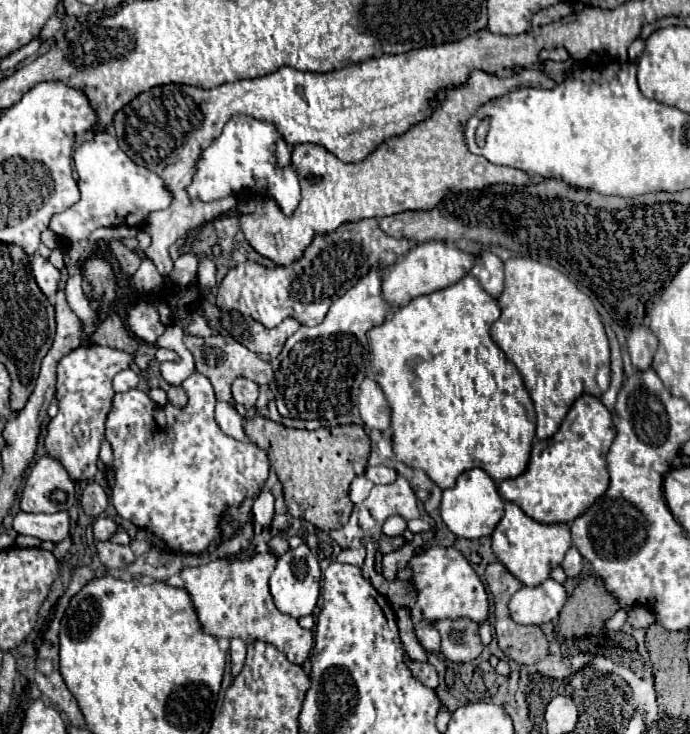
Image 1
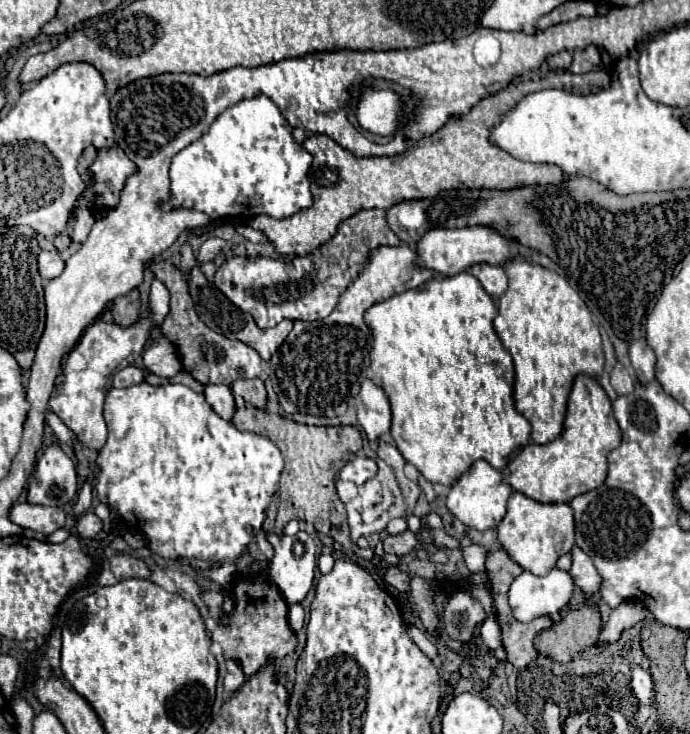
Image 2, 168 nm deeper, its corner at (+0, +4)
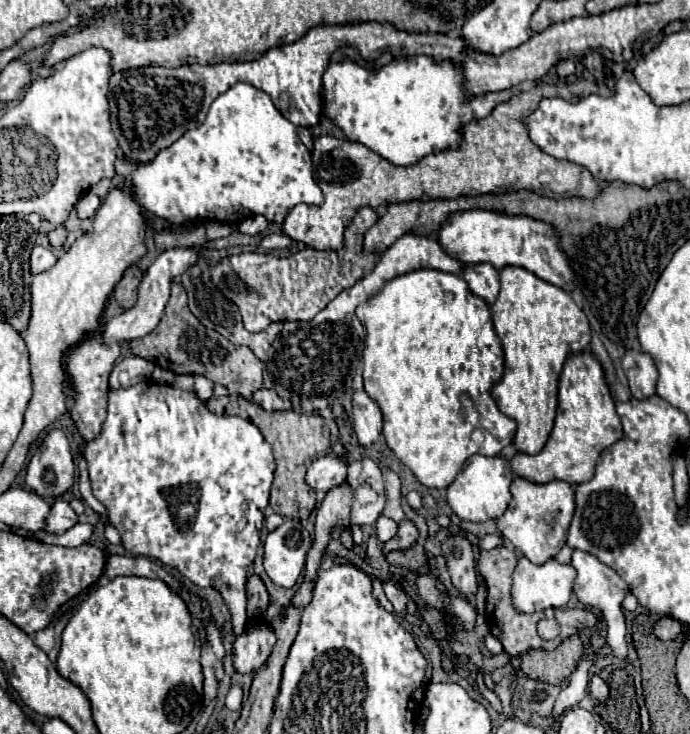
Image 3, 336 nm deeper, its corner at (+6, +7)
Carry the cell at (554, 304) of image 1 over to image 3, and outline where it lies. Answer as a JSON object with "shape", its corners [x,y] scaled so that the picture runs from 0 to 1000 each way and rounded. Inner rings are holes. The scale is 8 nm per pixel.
{"shape":[[[728,365],[725,384],[725,401],[710,422],[716,450],[728,466],[733,504],[728,518],[713,529],[713,540],[722,556],[751,578],[745,608],[754,616],[780,619],[803,580],[809,553],[809,512],[814,507],[814,496],[829,482],[841,482],[852,474],[855,441],[849,428],[814,392],[759,365]]]}

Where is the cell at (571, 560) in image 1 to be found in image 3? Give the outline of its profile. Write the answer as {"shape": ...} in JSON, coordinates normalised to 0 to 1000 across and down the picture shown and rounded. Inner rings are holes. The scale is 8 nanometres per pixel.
{"shape":[[[832,749],[829,755],[829,771],[835,774],[835,790],[832,790],[832,809],[838,812],[838,817],[846,826],[858,826],[867,828],[875,837],[875,845],[881,850],[881,864],[878,864],[878,875],[881,883],[887,888],[887,894],[893,894],[896,899],[907,899],[910,896],[910,877],[907,877],[907,850],[904,850],[904,837],[901,837],[901,817],[910,809],[910,798],[907,793],[878,768],[872,768],[864,757],[843,752],[843,749]]]}

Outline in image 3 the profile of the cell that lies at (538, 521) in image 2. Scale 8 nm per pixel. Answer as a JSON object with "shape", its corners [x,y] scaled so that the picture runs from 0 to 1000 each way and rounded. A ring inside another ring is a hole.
{"shape":[[[745,651],[739,670],[742,670],[742,684],[736,687],[736,695],[719,708],[728,733],[736,736],[771,768],[794,766],[820,741],[823,717],[832,700],[829,662],[812,654],[794,659],[774,659],[759,651]]]}

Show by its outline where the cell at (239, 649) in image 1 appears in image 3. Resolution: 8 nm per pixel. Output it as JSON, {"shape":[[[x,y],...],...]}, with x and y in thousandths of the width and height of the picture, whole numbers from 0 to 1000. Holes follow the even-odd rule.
{"shape":[[[335,935],[326,954],[326,962],[335,967],[342,969],[351,963],[352,941],[345,935]]]}

